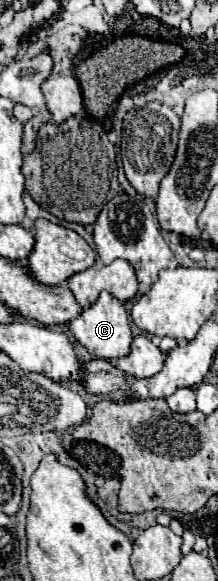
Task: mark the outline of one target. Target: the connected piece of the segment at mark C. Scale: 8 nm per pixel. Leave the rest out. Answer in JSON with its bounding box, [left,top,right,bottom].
[70,291,132,359]

